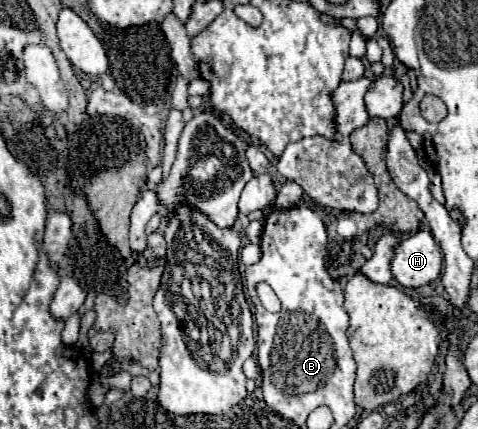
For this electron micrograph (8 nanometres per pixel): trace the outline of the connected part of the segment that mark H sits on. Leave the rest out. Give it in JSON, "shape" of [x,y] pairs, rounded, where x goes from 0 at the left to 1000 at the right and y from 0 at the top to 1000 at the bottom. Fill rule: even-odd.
{"shape":[[[877,536],[868,550],[847,555],[826,578],[826,597],[818,611],[818,629],[822,629],[826,653],[847,671],[877,671],[877,667],[902,662],[906,653],[918,648],[923,625],[927,625],[927,587],[923,587],[923,573],[910,564],[910,555],[897,536]]]}

